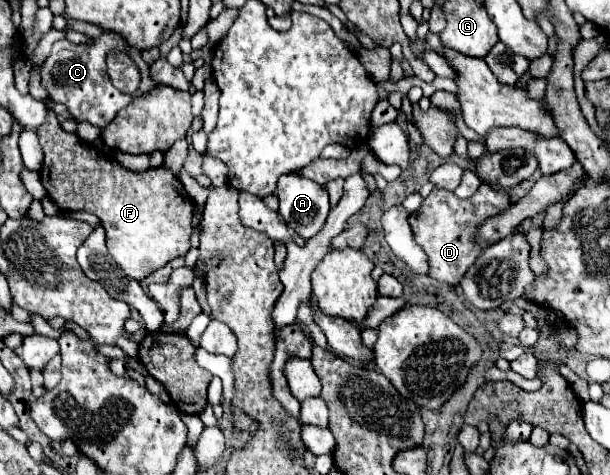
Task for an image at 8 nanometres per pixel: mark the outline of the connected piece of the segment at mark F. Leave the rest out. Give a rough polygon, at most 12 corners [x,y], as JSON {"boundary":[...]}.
{"boundary":[[51,110],[39,174],[63,212],[99,216],[141,280],[189,252],[193,200],[163,166],[131,172]]}

